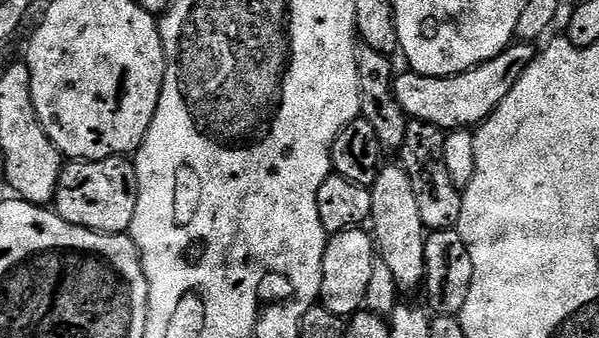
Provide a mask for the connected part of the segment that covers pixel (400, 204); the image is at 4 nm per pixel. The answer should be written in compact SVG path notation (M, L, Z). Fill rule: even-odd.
M388 163L381 164L380 170L378 171L378 179L370 186L371 191L371 215L369 217L370 225L373 225L374 231L372 230L373 242L378 254L378 257L386 263L389 270L394 276L394 283L398 289L399 294L406 295L406 293L412 293L416 289L417 291L423 286L424 275L425 275L425 236L426 230L422 219L419 218L418 201L414 196L414 189L410 185L410 175L406 175L403 165L399 163L393 163L393 165L388 165Z

